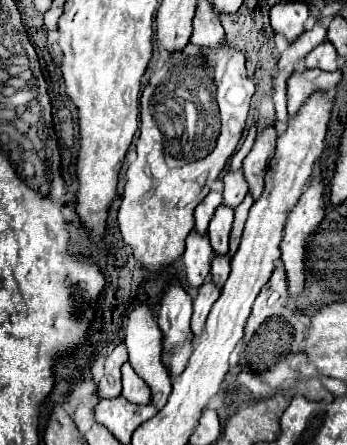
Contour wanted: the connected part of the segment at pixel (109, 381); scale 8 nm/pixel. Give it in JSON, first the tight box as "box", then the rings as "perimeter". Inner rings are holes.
{"box":[97,345,127,399],"perimeter":[[[117,345],[105,359],[105,373],[97,385],[99,399],[115,399],[121,395],[121,365],[127,361],[125,345]]]}

